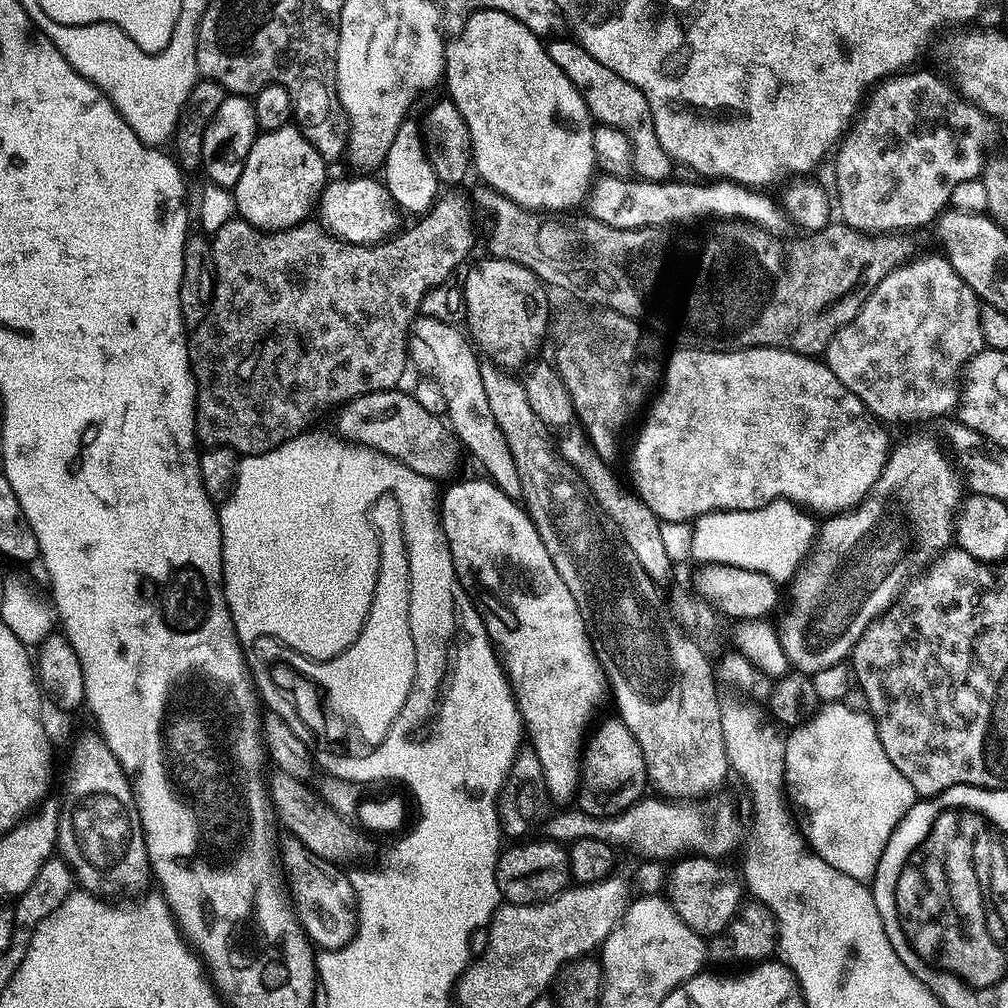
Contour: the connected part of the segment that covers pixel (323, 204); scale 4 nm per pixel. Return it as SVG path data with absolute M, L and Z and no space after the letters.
M368 174L357 176L360 176L357 180L334 181L333 179L325 183L318 201L319 223L334 236L351 244L382 244L385 240L397 235L401 227L401 209L392 200L385 183L379 179L371 180L368 177L371 175Z

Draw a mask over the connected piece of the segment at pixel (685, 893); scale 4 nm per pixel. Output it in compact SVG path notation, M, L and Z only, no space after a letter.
M689 855L687 858L677 859L667 873L666 899L668 903L671 904L672 909L680 915L682 920L686 922L686 926L690 926L699 936L705 938L717 936L718 933L724 931L742 907L742 899L740 900L740 888L742 892L741 877L737 873L735 876L722 863L724 862L717 862L715 859L707 856Z

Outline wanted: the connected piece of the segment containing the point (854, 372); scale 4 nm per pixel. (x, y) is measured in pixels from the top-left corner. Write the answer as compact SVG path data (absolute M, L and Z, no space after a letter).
M938 254L938 256L928 256L925 260L918 260L909 262L901 268L895 268L873 292L868 293L868 299L864 301L859 314L837 334L836 339L828 345L826 353L826 363L829 370L863 402L865 409L881 422L908 420L911 416L945 415L944 417L947 417L949 415L947 412L951 408L953 411L960 402L962 369L969 360L973 360L979 352L985 351L986 348L982 318L980 317L982 301L976 295L976 291L961 278L958 270L954 270L954 266L943 255Z

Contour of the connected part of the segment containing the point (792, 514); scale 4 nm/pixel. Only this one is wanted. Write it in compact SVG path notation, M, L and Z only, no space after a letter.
M791 502L767 504L765 508L759 508L753 512L711 512L705 516L699 516L694 522L693 528L696 529L692 532L692 556L698 560L697 562L730 564L732 567L742 567L746 570L758 570L773 578L788 575L791 577L794 570L805 563L818 535L817 521L814 522L811 518L813 519L807 511L801 510Z

